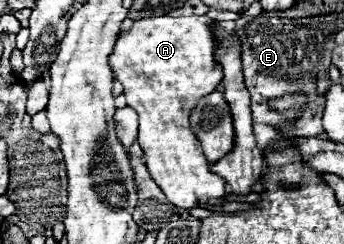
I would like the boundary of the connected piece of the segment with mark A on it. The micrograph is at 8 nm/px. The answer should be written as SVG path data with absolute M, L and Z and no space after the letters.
M148 17L136 21L130 31L122 33L116 41L116 47L110 55L110 67L116 79L124 85L126 103L140 117L138 143L146 155L146 167L156 181L156 185L166 195L168 203L192 211L196 207L222 207L226 203L226 181L210 171L210 163L206 161L200 141L190 131L190 111L194 105L208 93L216 89L222 81L222 65L214 59L216 51L216 33L214 21L204 17Z

